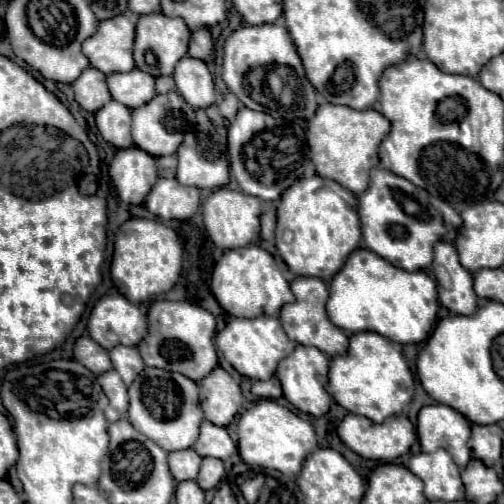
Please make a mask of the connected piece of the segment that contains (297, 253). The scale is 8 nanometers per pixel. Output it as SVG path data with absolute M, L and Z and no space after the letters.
M321 176L297 180L281 196L275 240L281 258L295 276L313 276L329 282L361 240L355 194Z

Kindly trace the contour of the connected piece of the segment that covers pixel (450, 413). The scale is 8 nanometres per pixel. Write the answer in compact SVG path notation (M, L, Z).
M431 404L431 406L423 406L419 410L417 436L419 436L419 444L421 444L423 452L433 452L437 448L449 450L449 454L453 454L453 460L457 462L459 468L465 468L471 460L471 450L467 448L467 442L471 436L471 424L463 414L455 412L453 408L449 408L445 404Z

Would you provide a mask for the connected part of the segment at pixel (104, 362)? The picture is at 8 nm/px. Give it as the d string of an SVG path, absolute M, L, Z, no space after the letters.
M81 336L75 342L73 352L75 352L75 360L81 362L85 368L89 368L93 374L103 374L113 368L109 362L109 352L101 348L97 342L93 342L89 336Z

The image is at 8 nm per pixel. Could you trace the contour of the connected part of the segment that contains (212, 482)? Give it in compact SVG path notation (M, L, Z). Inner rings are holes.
M203 458L201 470L199 470L199 476L197 476L197 484L203 490L211 490L211 488L215 488L221 482L223 474L225 474L225 470L223 470L223 462L221 460Z

